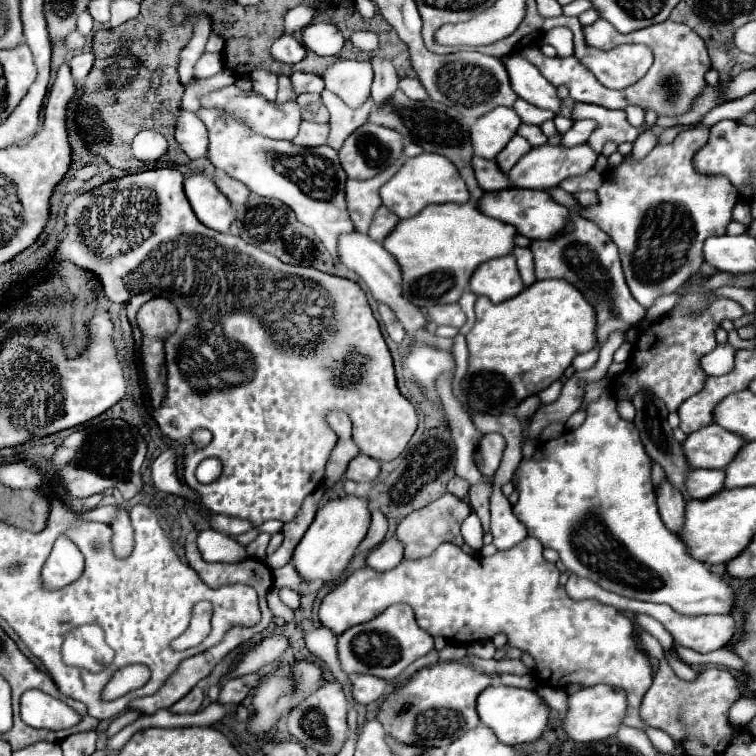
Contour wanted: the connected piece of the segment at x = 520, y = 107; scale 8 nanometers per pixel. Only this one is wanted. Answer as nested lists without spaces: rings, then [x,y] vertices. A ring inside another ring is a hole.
[[[517,99],[515,105],[513,105],[513,109],[521,117],[521,121],[529,123],[529,125],[541,125],[541,123],[545,123],[545,121],[549,121],[549,119],[555,117],[551,111],[537,109],[535,105],[531,105],[531,103],[523,101],[523,99]]]

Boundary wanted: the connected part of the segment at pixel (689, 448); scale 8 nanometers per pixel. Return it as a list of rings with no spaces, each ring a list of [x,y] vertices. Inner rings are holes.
[[[707,425],[681,443],[687,465],[693,469],[723,469],[743,447],[735,433],[719,429],[719,425]]]

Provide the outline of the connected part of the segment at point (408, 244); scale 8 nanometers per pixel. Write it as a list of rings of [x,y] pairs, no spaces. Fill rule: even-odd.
[[[475,201],[463,205],[427,205],[419,215],[401,219],[383,239],[383,247],[397,259],[403,271],[403,293],[415,307],[457,303],[469,285],[471,273],[489,259],[513,249],[515,227],[483,215]]]

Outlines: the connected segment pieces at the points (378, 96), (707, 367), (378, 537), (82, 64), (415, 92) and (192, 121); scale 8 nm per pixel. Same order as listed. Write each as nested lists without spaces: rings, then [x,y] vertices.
[[[373,57],[371,63],[373,63],[373,71],[375,71],[371,97],[373,97],[375,105],[381,105],[381,101],[387,101],[387,97],[391,97],[391,91],[397,89],[397,71],[395,71],[393,63],[385,57]]]
[[[719,343],[711,353],[701,357],[701,369],[707,375],[725,375],[733,369],[735,347],[731,343]]]
[[[373,511],[373,519],[371,519],[369,533],[367,533],[367,535],[365,535],[365,539],[361,541],[359,551],[361,551],[361,553],[365,553],[365,551],[371,551],[373,547],[377,547],[377,545],[385,539],[385,533],[387,533],[387,519],[383,517],[383,513]]]
[[[83,51],[83,53],[77,53],[71,61],[69,61],[69,67],[71,67],[71,73],[73,73],[73,79],[77,85],[81,85],[87,77],[87,73],[91,71],[93,67],[93,53],[91,51]]]
[[[401,77],[401,79],[399,79],[399,89],[401,89],[405,95],[413,97],[413,99],[427,99],[427,93],[425,93],[425,89],[423,89],[423,85],[421,85],[419,79]]]
[[[181,109],[177,117],[175,139],[189,159],[199,159],[207,155],[207,129],[203,121],[197,117],[197,113]]]

